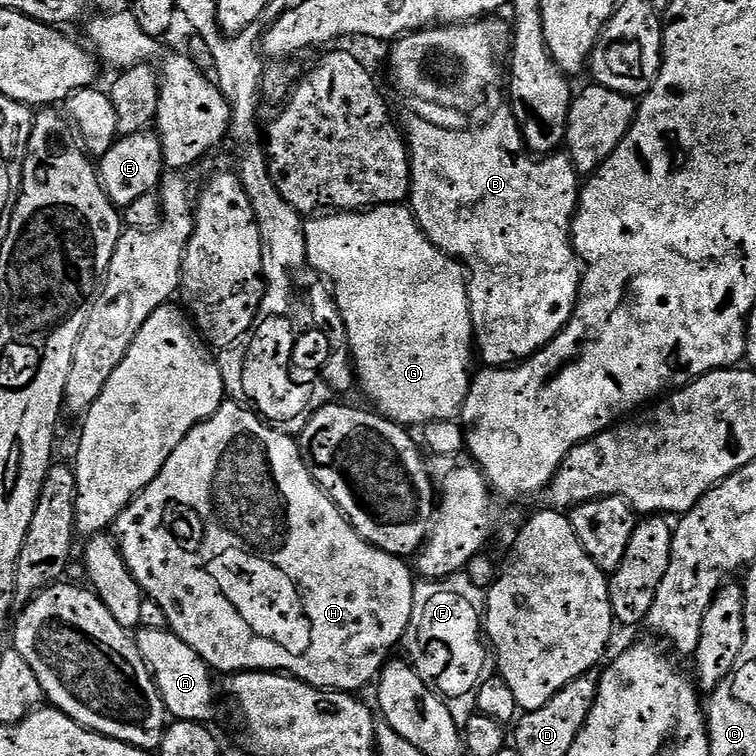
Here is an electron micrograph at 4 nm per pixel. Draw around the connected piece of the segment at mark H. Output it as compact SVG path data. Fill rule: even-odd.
M225 402L220 405L215 414L208 420L204 420L197 428L192 428L186 434L186 438L182 438L180 445L173 450L170 458L162 466L162 470L154 478L154 482L150 482L145 488L137 494L135 500L129 504L128 509L118 517L114 525L114 539L118 545L118 551L122 554L122 558L126 562L126 566L130 570L130 574L136 581L140 583L141 590L144 591L147 599L158 602L158 606L162 606L162 610L166 610L166 618L168 619L168 628L176 633L178 638L182 638L182 642L186 642L186 646L190 646L197 652L206 663L208 667L215 670L217 673L231 674L233 672L282 672L290 676L295 676L297 680L304 680L308 684L313 684L316 688L327 688L333 692L350 692L353 694L359 693L359 688L364 688L368 683L371 685L373 681L379 677L381 668L384 667L386 661L389 659L392 647L399 645L404 639L408 623L410 622L410 614L414 606L414 590L417 586L417 581L412 580L414 572L411 567L408 568L403 559L398 556L391 556L386 550L374 547L370 542L366 542L354 530L354 526L349 520L338 510L336 503L331 500L322 490L322 486L318 486L318 482L310 474L310 470L306 466L306 462L300 453L300 445L295 439L292 440L286 433L282 432L279 427L271 428L266 424L260 416L257 415L253 409L244 407L243 404L235 402Z

